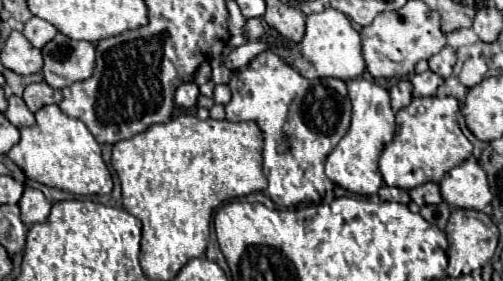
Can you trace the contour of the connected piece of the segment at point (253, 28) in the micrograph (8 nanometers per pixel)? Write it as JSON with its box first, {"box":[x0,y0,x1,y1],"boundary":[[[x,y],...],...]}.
{"box":[245,18,266,42],"boundary":[[[258,18],[249,19],[249,22],[245,24],[245,32],[247,32],[247,36],[249,36],[251,42],[253,40],[263,40],[266,34],[265,28],[259,22]]]}

